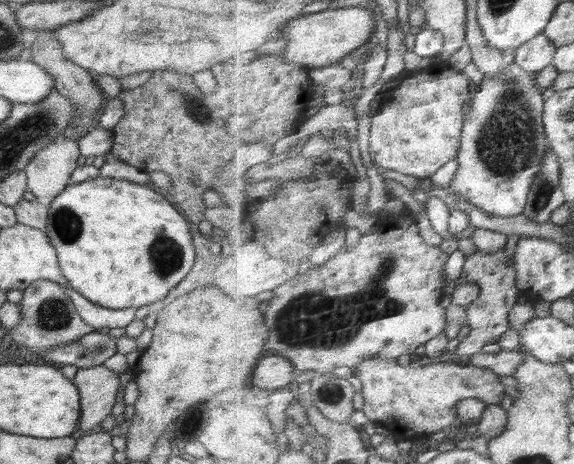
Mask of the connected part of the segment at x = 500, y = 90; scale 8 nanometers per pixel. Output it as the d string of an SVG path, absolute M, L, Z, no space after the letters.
M514 62L499 75L485 75L472 96L457 159L460 170L450 188L462 190L464 198L494 216L525 215L533 184L551 148L545 127L547 100L536 86L536 76Z

